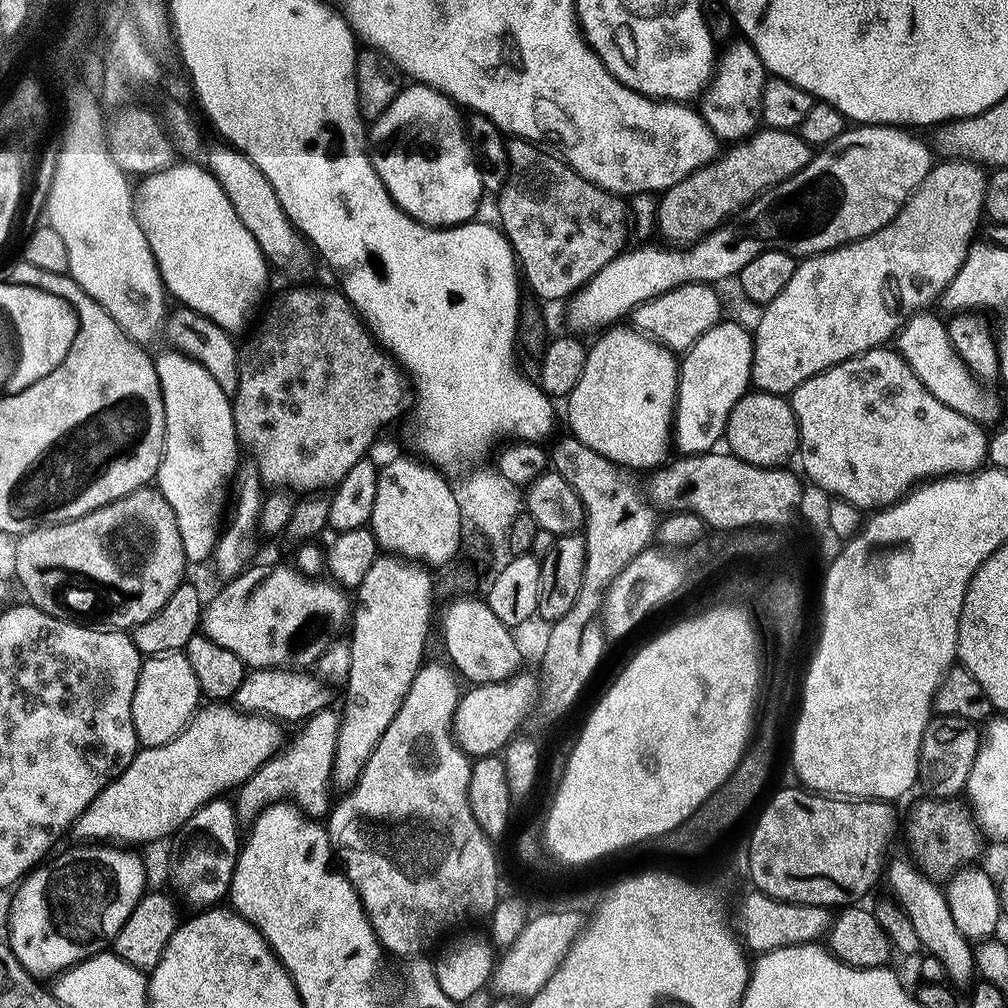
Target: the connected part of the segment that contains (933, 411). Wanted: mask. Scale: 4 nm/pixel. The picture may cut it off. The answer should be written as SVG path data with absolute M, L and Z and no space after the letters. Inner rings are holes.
M888 346L861 352L811 376L790 393L790 403L800 431L798 461L804 467L803 475L829 492L829 497L845 500L861 510L886 508L921 482L971 474L985 463L988 455L989 433L976 421L958 414L958 410L938 402L903 356Z

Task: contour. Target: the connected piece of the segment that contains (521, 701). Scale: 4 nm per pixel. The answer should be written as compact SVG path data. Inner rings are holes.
M521 670L497 684L469 687L461 695L456 713L452 716L452 735L469 758L495 756L517 735L516 730L527 718L528 711L538 704L538 680L533 673L532 676L527 670Z

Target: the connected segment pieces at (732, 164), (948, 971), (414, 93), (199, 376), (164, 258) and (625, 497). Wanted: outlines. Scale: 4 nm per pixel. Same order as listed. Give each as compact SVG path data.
M767 126L753 132L748 139L733 143L729 148L732 148L729 152L727 150L721 151L712 163L707 164L705 168L699 168L694 174L682 178L682 182L668 188L659 197L656 228L668 239L665 241L669 245L687 246L698 240L703 240L705 234L712 232L719 224L725 223L729 218L735 217L736 213L745 208L750 201L802 171L814 155L812 145L800 137L799 131L787 132Z
M893 859L886 868L886 880L888 876L888 884L892 887L891 899L904 909L910 922L914 922L914 930L918 934L923 951L942 964L945 977L953 985L964 983L967 985L973 979L976 970L973 945L960 933L958 926L954 926L954 917L950 915L944 888L922 875L911 859L903 859L896 861Z
M419 82L409 85L409 88L408 85L401 87L398 98L394 98L394 102L390 102L388 109L371 125L370 151L374 170L378 170L378 178L382 178L392 201L419 224L431 224L433 228L467 224L475 217L472 215L485 190L478 174L477 157L466 131L465 117L460 117L461 109L437 88Z
M175 350L167 351L160 357L157 355L154 360L160 393L163 396L164 414L164 452L154 482L175 512L182 537L184 558L187 563L192 564L192 562L207 561L216 546L222 526L220 518L226 496L228 494L229 497L231 482L240 465L240 458L238 458L240 443L234 426L229 393L224 392L214 380L214 376L196 360Z
M174 162L166 170L156 172L152 176L145 176L139 181L140 190L135 193L135 207L137 220L142 230L145 232L146 240L149 242L150 250L153 252L153 258L156 259L157 268L160 271L164 287L174 297L180 299L179 303L185 308L193 308L198 314L210 318L219 328L224 328L229 334L236 334L236 331L248 320L248 315L252 312L252 307L256 304L256 299L260 296L260 287L268 280L270 265L264 259L262 250L258 242L254 242L254 234L242 226L238 214L234 214L234 206L230 206L230 198L222 190L222 186L215 180L211 171L202 165L194 165L185 162Z
M565 434L553 446L552 452L550 448L550 464L558 475L566 478L566 482L584 503L582 535L586 546L586 566L584 581L572 608L584 608L584 612L588 612L588 624L592 623L592 632L572 632L572 636L576 636L576 644L580 644L580 640L588 636L588 656L602 662L606 637L597 616L603 605L603 595L626 564L653 543L658 516L642 495L641 489L639 492L632 485L632 480L628 477L631 475L621 465L590 450L590 446L571 434Z

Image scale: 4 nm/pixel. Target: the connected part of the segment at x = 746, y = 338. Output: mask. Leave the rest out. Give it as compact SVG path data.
M725 319L715 324L694 346L683 353L679 361L680 385L676 387L676 414L674 417L674 448L677 453L686 456L697 456L699 452L711 452L721 443L728 427L730 410L744 397L752 384L752 337L740 324Z

